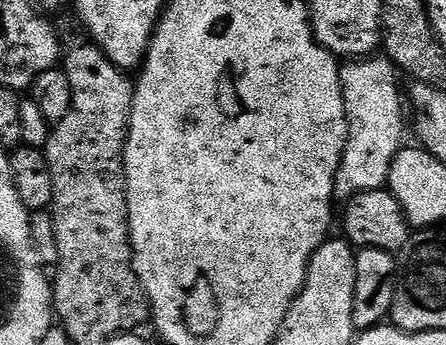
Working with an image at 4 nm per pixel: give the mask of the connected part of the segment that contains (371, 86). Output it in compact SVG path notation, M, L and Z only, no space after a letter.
M366 57L349 61L341 67L341 88L345 98L345 112L349 122L349 139L345 142L345 156L335 173L334 196L348 201L359 193L382 190L388 184L391 165L403 150L401 138L405 135L405 111L401 108L401 87L397 84L399 72L387 57Z

